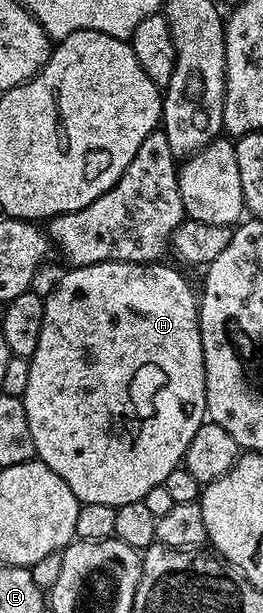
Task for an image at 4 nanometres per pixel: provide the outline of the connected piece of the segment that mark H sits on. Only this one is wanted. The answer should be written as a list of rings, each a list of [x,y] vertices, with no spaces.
[[[107,260],[101,264],[91,264],[90,266],[82,266],[81,268],[69,267],[68,273],[61,278],[56,284],[56,289],[52,293],[47,293],[44,302],[44,313],[42,314],[42,334],[38,334],[38,346],[34,350],[34,354],[28,361],[30,366],[30,379],[26,386],[26,394],[23,396],[24,409],[26,410],[26,422],[30,422],[30,435],[34,438],[34,446],[36,447],[36,456],[46,466],[50,466],[50,470],[54,470],[54,474],[58,474],[58,478],[62,478],[62,482],[66,482],[66,486],[70,486],[70,490],[74,490],[74,494],[80,499],[81,504],[93,504],[94,502],[102,502],[111,508],[121,508],[126,506],[126,502],[138,502],[144,500],[146,494],[164,482],[166,474],[170,474],[170,470],[181,467],[186,450],[190,446],[190,438],[194,438],[194,434],[198,434],[198,430],[206,423],[206,370],[204,369],[204,351],[202,350],[202,338],[200,337],[200,313],[198,311],[197,293],[192,293],[192,288],[175,272],[172,268],[167,268],[164,262],[153,262],[150,264],[131,264],[125,260]]]

